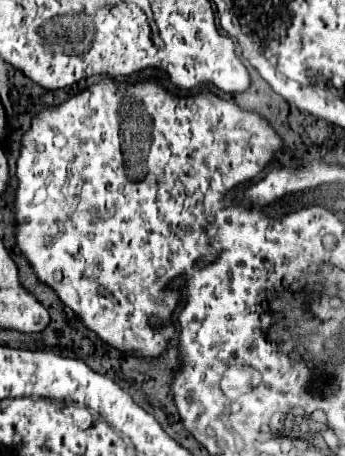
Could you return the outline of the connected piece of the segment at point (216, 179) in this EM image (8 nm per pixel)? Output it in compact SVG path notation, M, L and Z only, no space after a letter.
M105 78L89 86L87 90L75 94L65 104L43 110L31 122L31 130L23 136L23 148L17 160L19 186L15 192L17 246L31 262L39 280L51 286L61 298L61 302L69 306L85 322L85 326L93 330L101 340L125 352L139 352L141 356L147 356L147 358L159 356L161 352L165 352L167 342L175 336L173 310L177 306L179 294L169 290L169 282L177 278L179 274L183 274L189 266L195 266L197 260L210 258L214 254L206 226L213 210L219 206L221 198L217 196L257 176L279 148L281 148L281 138L267 124L267 120L255 112L241 110L231 100L229 102L221 100L219 96L209 94L209 92L201 92L201 94L185 96L185 98L173 96L165 88L155 84L151 78L147 78L147 82L135 82L135 84L131 84L131 80L115 82L111 78Z

